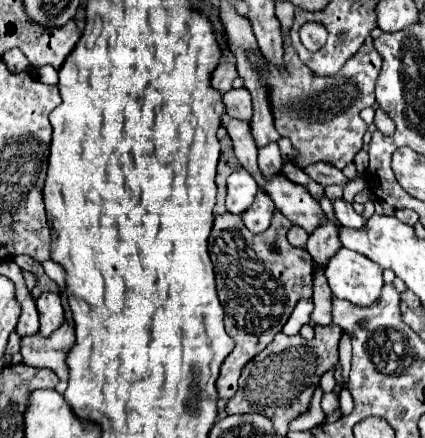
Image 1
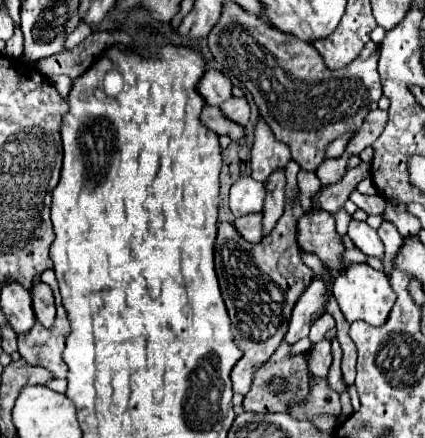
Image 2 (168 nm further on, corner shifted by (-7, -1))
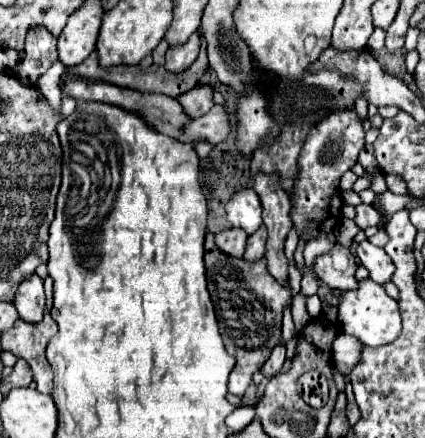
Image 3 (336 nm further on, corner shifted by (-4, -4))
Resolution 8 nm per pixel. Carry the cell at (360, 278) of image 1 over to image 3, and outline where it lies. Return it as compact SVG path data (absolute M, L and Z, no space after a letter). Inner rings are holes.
M370 278L360 280L358 290L342 294L340 306L338 306L338 322L340 322L340 328L344 334L358 338L364 346L372 346L372 348L386 346L386 344L394 342L402 330L398 302L392 300L384 292L384 288Z

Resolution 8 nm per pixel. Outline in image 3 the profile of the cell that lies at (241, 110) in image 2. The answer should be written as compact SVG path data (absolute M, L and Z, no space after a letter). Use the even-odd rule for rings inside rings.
M214 106L208 114L196 118L196 120L190 120L184 126L178 142L196 144L200 140L200 142L210 142L216 146L222 140L226 140L228 134L230 134L230 118L228 118L224 106Z

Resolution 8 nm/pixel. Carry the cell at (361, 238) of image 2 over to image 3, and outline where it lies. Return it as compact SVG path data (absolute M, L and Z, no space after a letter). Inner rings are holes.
M364 240L356 248L356 256L358 256L360 264L370 272L370 278L374 282L384 286L386 282L392 280L392 274L394 274L396 268L394 268L390 256L382 248L378 248L378 246L370 244L368 240Z

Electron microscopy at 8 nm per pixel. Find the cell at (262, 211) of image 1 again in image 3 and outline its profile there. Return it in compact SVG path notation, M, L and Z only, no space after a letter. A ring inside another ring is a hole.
M230 228L230 230L224 230L224 232L216 234L218 250L232 256L232 258L242 258L246 240L248 240L248 234L240 232L240 228Z

